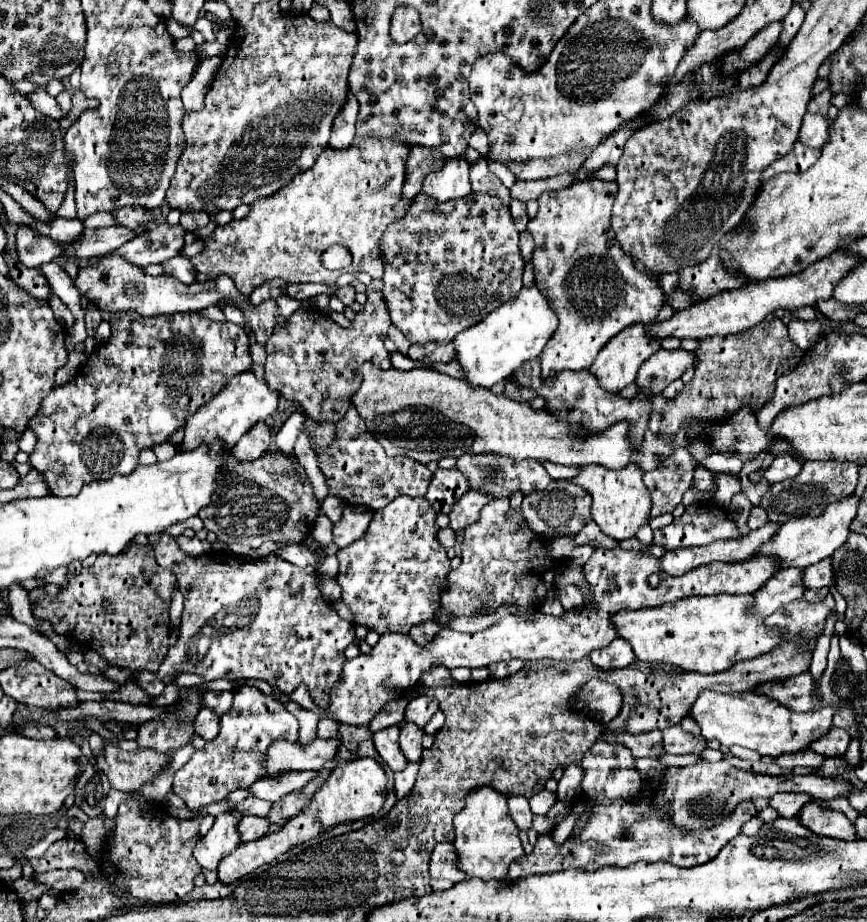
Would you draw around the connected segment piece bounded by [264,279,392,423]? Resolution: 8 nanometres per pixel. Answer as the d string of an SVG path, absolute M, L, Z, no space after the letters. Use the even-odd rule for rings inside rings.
M374 279L368 289L366 289L368 301L364 303L364 309L360 313L356 313L352 327L344 329L340 325L336 325L324 311L316 309L316 307L300 307L298 311L294 311L284 325L278 325L272 333L272 337L266 343L266 383L270 389L276 389L284 399L298 403L312 419L316 421L340 421L340 417L344 417L344 409L348 409L348 405L352 405L352 395L356 393L356 389L360 387L360 373L358 367L362 363L374 363L380 369L390 369L392 361L390 361L390 353L384 349L384 339L386 339L386 331L390 327L390 317L388 317L388 309L384 305L384 297L382 297L382 281Z

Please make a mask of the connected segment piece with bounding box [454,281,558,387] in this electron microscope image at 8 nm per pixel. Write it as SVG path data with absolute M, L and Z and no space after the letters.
M536 281L530 287L522 287L520 293L494 309L484 321L458 333L454 339L456 359L466 371L466 381L480 387L492 387L494 383L508 379L524 361L536 359L552 333L556 331L558 317L550 301L538 289Z

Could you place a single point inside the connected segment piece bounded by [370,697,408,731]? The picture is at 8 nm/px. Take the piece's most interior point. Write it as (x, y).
(393, 714)

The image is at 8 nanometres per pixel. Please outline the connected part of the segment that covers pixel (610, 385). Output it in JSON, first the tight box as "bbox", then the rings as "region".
{"bbox":[590,325,660,391],"region":[[[632,325],[632,329],[624,329],[624,333],[618,333],[616,337],[612,337],[612,341],[608,341],[608,345],[604,345],[604,349],[600,349],[590,371],[598,377],[598,381],[604,389],[620,391],[626,385],[636,381],[636,373],[638,373],[640,365],[650,355],[654,355],[658,349],[660,349],[660,343],[656,343],[654,339],[648,337],[646,325]]]}

